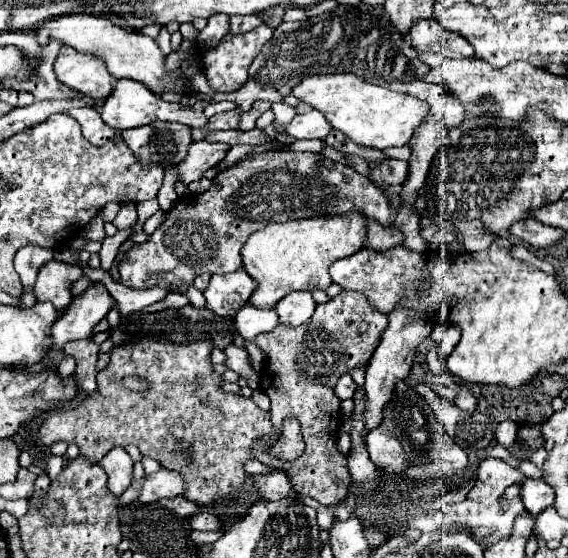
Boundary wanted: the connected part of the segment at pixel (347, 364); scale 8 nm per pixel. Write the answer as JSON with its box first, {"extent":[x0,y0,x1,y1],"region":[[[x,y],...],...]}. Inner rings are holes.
{"extent":[251,290,387,506],"region":[[[343,290],[329,302],[319,304],[311,320],[303,326],[277,326],[255,338],[255,344],[267,354],[267,364],[263,364],[259,374],[259,384],[271,400],[274,436],[279,435],[281,422],[291,416],[301,422],[307,446],[305,454],[295,462],[281,462],[263,452],[261,449],[270,443],[266,437],[263,441],[267,443],[260,440],[251,452],[261,464],[273,470],[283,470],[291,478],[293,490],[319,500],[323,506],[339,504],[347,496],[351,484],[347,458],[335,448],[341,426],[339,398],[333,394],[335,382],[353,368],[367,368],[385,326],[387,316],[373,310],[363,294]]]}

